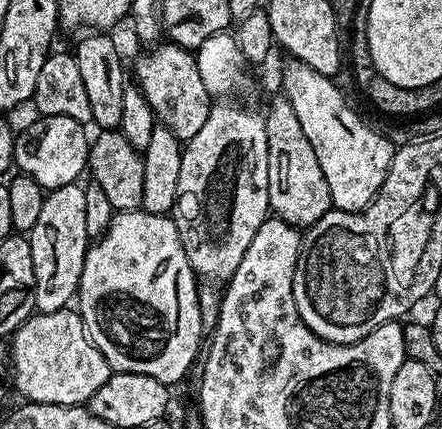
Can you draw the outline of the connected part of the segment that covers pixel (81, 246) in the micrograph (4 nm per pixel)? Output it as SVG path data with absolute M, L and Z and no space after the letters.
M79 182L62 185L44 196L42 213L30 233L34 257L34 301L39 313L63 311L77 298L84 258L90 246L86 193Z

